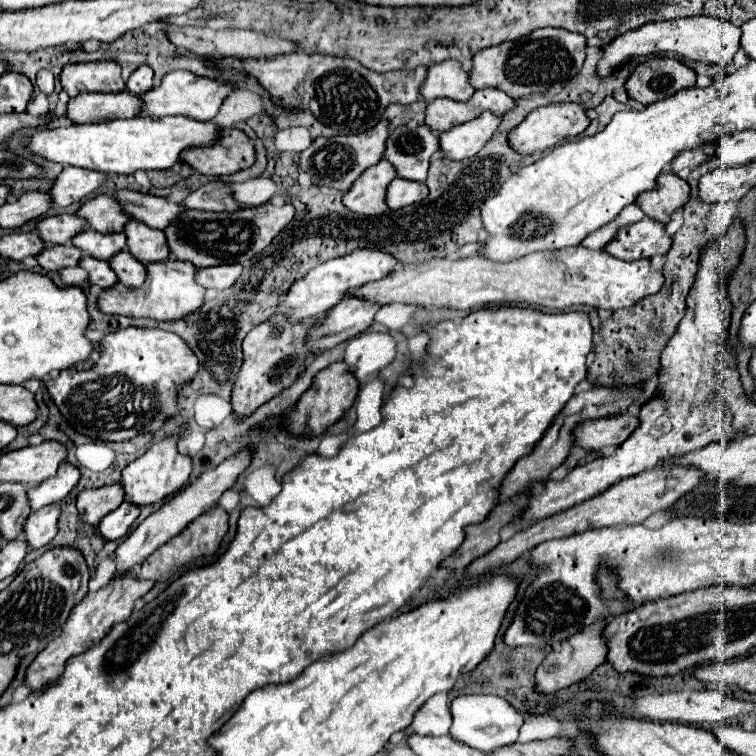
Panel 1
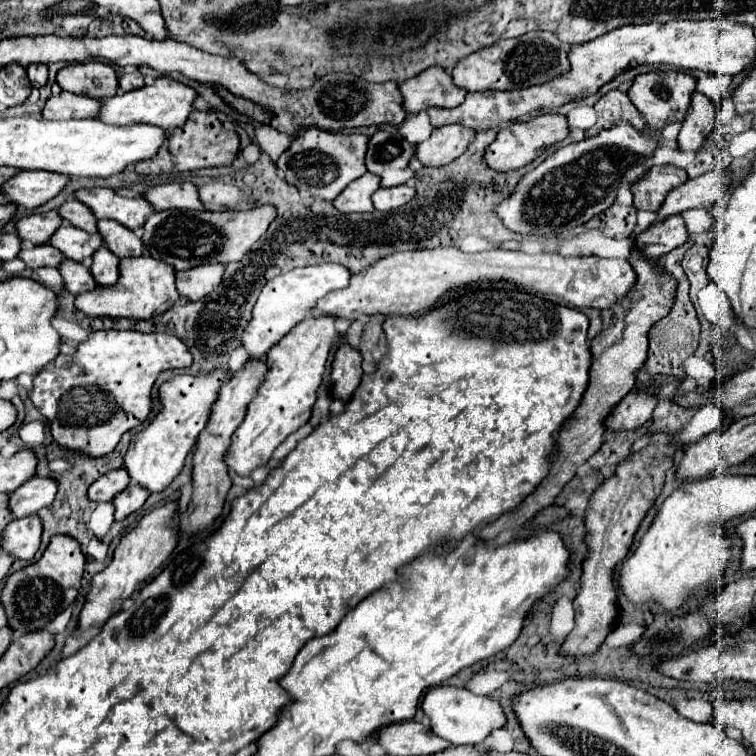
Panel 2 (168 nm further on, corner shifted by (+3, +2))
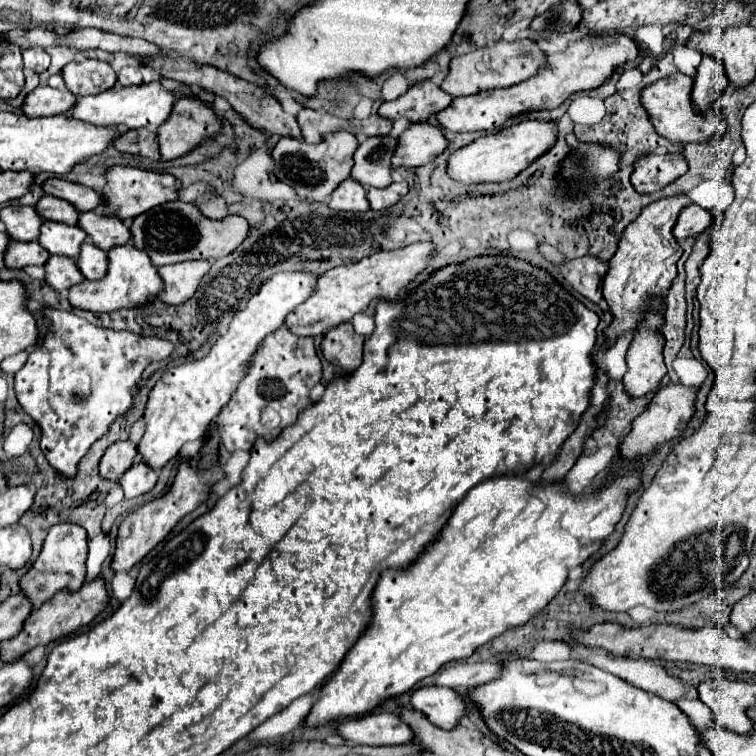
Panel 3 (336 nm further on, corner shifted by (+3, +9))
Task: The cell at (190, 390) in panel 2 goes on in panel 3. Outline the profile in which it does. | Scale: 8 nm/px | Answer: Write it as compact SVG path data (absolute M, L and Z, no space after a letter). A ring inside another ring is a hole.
M286 271L276 273L272 279L264 281L260 291L248 301L246 309L234 315L228 331L216 339L210 347L210 353L198 361L182 363L168 369L154 389L150 391L146 405L146 431L138 443L138 453L154 471L162 469L170 459L174 459L180 447L188 441L204 437L210 429L212 419L222 411L228 403L228 395L232 395L232 387L236 387L236 379L244 375L244 365L256 353L260 341L284 325L284 319L290 311L294 311L316 287L318 275Z

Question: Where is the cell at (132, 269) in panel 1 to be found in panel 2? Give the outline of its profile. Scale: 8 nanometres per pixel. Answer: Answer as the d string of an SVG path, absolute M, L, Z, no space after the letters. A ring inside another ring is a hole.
M100 246L100 250L96 250L96 254L92 256L92 276L98 284L108 286L108 284L116 284L118 282L118 274L120 274L120 258L116 254L112 254L108 248Z

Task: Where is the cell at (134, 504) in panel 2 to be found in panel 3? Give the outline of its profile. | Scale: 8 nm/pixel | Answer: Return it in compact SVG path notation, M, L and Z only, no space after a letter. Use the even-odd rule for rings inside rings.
M138 461L120 477L120 485L126 493L126 499L140 497L156 485L156 471L148 467L144 461Z

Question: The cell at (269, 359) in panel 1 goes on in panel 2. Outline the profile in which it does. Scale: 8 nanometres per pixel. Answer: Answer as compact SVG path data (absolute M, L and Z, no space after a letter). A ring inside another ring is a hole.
M252 358L252 360L244 362L244 366L236 374L232 374L230 380L220 388L220 396L212 404L210 420L198 436L198 448L194 452L194 478L192 478L194 492L192 492L192 502L190 502L188 510L184 514L180 514L180 524L178 524L180 538L192 538L192 536L204 532L222 514L224 498L232 486L232 480L230 480L226 464L224 464L224 454L230 446L232 434L246 418L248 404L256 398L256 392L258 392L260 384L264 382L266 372L268 372L268 366L266 366L264 358Z

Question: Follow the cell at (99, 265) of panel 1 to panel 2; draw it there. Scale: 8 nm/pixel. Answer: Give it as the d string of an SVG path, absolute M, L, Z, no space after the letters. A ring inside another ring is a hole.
M64 260L60 264L60 272L64 276L64 284L66 284L66 290L72 292L72 294L78 294L78 292L88 292L88 290L94 290L96 288L96 280L90 272L90 268L82 262L76 262L76 260Z

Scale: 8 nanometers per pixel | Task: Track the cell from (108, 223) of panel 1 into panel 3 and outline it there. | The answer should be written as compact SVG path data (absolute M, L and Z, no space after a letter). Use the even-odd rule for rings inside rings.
M44 195L36 203L36 211L46 221L76 225L76 219L78 219L78 211L76 211L76 207L72 207L72 203L58 199L58 197L50 197L50 195Z

